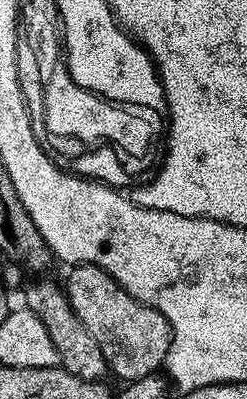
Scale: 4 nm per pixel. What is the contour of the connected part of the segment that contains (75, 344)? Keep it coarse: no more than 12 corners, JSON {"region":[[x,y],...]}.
{"region":[[38,281],[26,292],[30,308],[61,368],[102,380],[108,369],[65,291]]}

